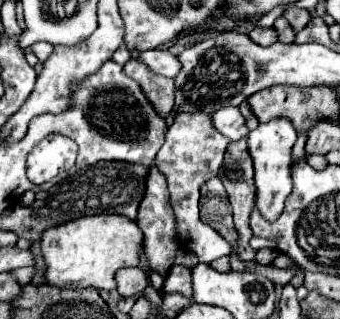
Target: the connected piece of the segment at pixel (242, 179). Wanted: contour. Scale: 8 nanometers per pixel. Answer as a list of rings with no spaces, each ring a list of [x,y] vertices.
[[[242,138],[240,142],[232,142],[228,146],[228,152],[226,152],[226,158],[224,158],[224,166],[218,174],[218,178],[222,180],[226,192],[228,192],[228,198],[230,198],[230,204],[232,204],[232,210],[234,210],[234,224],[236,224],[236,230],[238,230],[238,242],[234,246],[234,252],[240,260],[254,260],[256,252],[252,250],[250,246],[250,238],[252,238],[252,230],[250,230],[250,214],[252,214],[252,208],[254,208],[254,198],[256,198],[256,186],[254,186],[254,168],[252,168],[252,158],[248,154],[248,146],[246,146],[246,138]]]

